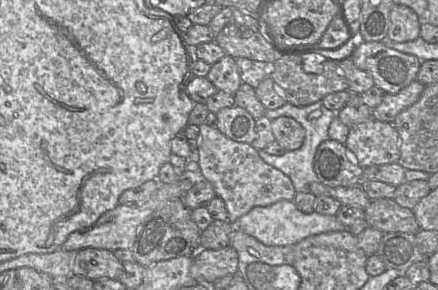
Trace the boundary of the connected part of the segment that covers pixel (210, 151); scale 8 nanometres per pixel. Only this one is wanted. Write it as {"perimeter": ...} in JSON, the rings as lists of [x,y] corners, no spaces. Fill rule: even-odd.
{"perimeter":[[[206,123],[199,126],[198,147],[189,161],[197,169],[198,176],[209,181],[213,185],[216,195],[223,199],[228,213],[228,222],[233,225],[254,207],[265,207],[282,200],[293,200],[296,194],[291,179],[282,171],[264,162],[258,150],[251,144],[236,142],[228,138],[216,126]]]}

